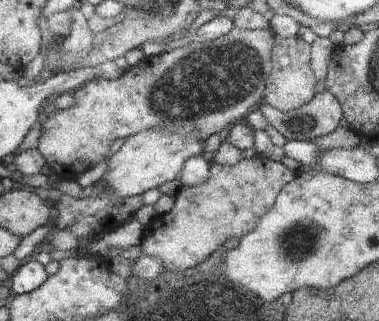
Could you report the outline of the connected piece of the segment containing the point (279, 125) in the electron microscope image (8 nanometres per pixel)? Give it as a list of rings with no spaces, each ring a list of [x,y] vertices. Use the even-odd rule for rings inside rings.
[[[320,87],[312,100],[309,100],[309,102],[299,106],[297,109],[282,112],[268,106],[264,102],[261,102],[257,108],[259,108],[267,123],[275,128],[279,134],[283,135],[287,141],[313,141],[314,139],[329,135],[343,123],[339,102],[327,87],[324,89]]]

